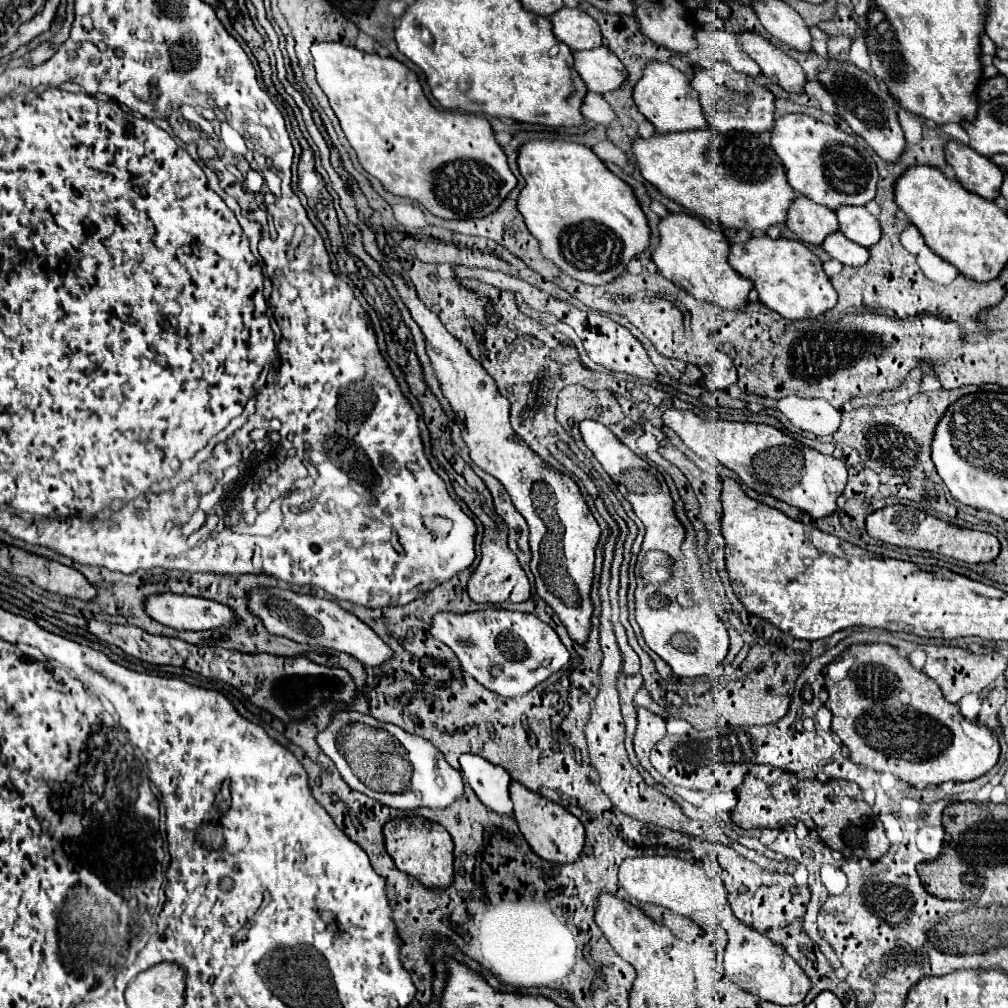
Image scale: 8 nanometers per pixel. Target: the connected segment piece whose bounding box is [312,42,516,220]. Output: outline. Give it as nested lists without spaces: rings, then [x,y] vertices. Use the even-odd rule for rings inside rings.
[[[336,42],[314,44],[312,56],[316,80],[328,96],[330,106],[340,120],[342,132],[358,156],[358,162],[368,174],[378,178],[390,194],[406,196],[422,204],[434,216],[446,220],[468,220],[488,216],[516,186],[516,176],[510,172],[506,156],[494,140],[490,122],[476,114],[434,108],[424,96],[418,76],[398,60],[368,54],[354,46]]]

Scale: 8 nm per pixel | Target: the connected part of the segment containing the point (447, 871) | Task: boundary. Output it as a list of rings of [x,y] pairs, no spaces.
[[[398,818],[384,826],[386,852],[396,862],[396,868],[416,878],[430,890],[446,890],[454,882],[454,846],[450,834],[436,826],[436,822],[424,822],[424,818]]]

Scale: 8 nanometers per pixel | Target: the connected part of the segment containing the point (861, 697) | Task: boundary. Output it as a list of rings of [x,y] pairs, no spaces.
[[[852,644],[842,658],[856,656],[858,668],[852,670],[842,682],[826,682],[828,700],[826,708],[832,712],[832,732],[840,736],[842,744],[850,750],[852,762],[872,768],[876,772],[890,772],[914,788],[938,786],[942,782],[974,780],[986,774],[1000,754],[998,738],[984,726],[968,722],[956,704],[942,698],[938,686],[920,670],[912,668],[908,658],[900,656],[888,644]]]

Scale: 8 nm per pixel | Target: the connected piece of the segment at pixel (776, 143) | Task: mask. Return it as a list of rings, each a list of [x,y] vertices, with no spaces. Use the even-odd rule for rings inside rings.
[[[786,114],[776,120],[770,146],[778,154],[788,184],[796,194],[828,206],[830,210],[842,204],[864,206],[866,202],[874,200],[878,182],[876,164],[866,146],[854,134],[814,120],[806,114]]]

